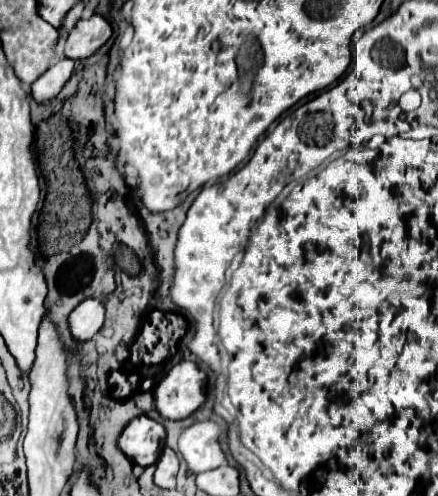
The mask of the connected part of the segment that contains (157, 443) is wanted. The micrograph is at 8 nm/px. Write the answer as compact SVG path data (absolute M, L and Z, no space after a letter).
M137 416L123 430L119 438L119 448L131 462L151 466L159 460L165 442L167 442L167 430L163 424L151 420L149 416Z

